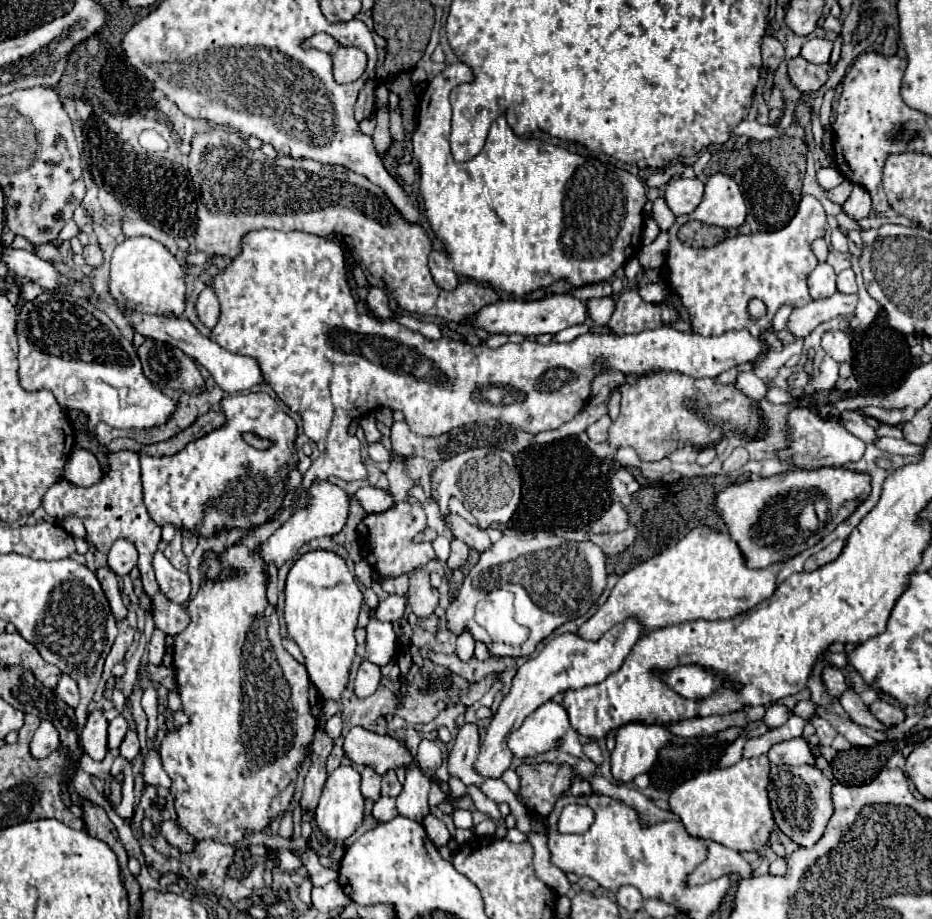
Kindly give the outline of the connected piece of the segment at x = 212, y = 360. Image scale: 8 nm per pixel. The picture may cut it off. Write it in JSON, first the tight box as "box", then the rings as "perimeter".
{"box":[124,312,264,394],"perimeter":[[[124,312],[126,318],[130,320],[130,324],[136,328],[136,332],[140,332],[146,338],[154,338],[160,342],[168,342],[176,348],[180,348],[184,354],[188,354],[190,358],[194,358],[196,362],[200,362],[216,380],[216,384],[226,390],[228,394],[234,392],[242,392],[242,390],[250,390],[256,384],[264,382],[264,374],[260,370],[260,364],[256,358],[250,356],[240,356],[240,354],[232,354],[228,350],[224,350],[222,346],[218,346],[216,342],[212,342],[210,338],[202,336],[188,320],[184,318],[166,318],[166,316],[150,316],[150,314],[140,314],[140,312]]]}

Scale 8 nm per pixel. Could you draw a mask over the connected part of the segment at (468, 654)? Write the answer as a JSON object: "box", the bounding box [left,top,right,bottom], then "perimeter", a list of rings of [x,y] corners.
{"box":[456,628,474,660],"perimeter":[[[468,628],[458,634],[456,654],[460,660],[470,660],[474,656],[474,638],[472,638],[472,632]]]}

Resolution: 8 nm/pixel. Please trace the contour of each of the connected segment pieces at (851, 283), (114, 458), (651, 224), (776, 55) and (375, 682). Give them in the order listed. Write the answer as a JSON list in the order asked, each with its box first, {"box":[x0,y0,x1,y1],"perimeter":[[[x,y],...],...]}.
[{"box":[838,268,856,294],"perimeter":[[[852,268],[842,270],[838,274],[838,292],[844,292],[844,294],[854,294],[856,292],[856,278],[854,278]]]},{"box":[42,452,190,634],"perimeter":[[[116,452],[116,454],[108,454],[110,460],[110,470],[108,474],[94,486],[90,488],[76,488],[68,482],[56,482],[44,496],[42,506],[48,512],[48,516],[52,518],[70,518],[76,516],[84,522],[86,526],[86,540],[90,544],[94,544],[96,550],[108,554],[110,546],[114,540],[124,538],[128,542],[132,542],[138,550],[138,570],[142,574],[142,584],[146,594],[152,598],[154,602],[154,622],[156,628],[160,628],[164,634],[178,634],[182,632],[190,618],[184,606],[170,602],[158,588],[156,580],[154,580],[154,568],[152,568],[152,556],[158,548],[160,542],[160,526],[150,518],[146,506],[144,506],[144,496],[142,496],[142,478],[140,478],[140,458],[136,452]]]},{"box":[642,218,660,244],"perimeter":[[[648,218],[648,220],[646,220],[646,226],[644,226],[644,236],[642,236],[642,242],[644,242],[644,244],[650,244],[650,242],[652,242],[658,234],[660,234],[658,224],[656,224],[652,218]]]},{"box":[762,32,784,68],"perimeter":[[[770,32],[762,38],[762,60],[766,68],[778,68],[780,60],[784,58],[784,46],[778,38],[774,38]]]},{"box":[356,660,380,698],"perimeter":[[[362,660],[360,668],[358,668],[358,676],[356,676],[356,696],[358,698],[366,698],[370,694],[376,692],[376,688],[380,686],[380,666]]]}]

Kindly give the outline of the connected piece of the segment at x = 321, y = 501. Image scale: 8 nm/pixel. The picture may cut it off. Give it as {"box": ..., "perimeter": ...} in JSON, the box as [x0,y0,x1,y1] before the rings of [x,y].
{"box":[258,480,352,576],"perimeter":[[[316,480],[306,492],[306,506],[298,508],[264,544],[260,544],[258,556],[264,560],[264,574],[268,576],[268,568],[272,564],[276,568],[280,568],[284,562],[294,560],[294,556],[298,554],[302,544],[310,542],[312,538],[332,536],[332,534],[340,532],[346,524],[350,500],[352,500],[352,494],[348,494],[344,488],[340,488],[336,484],[330,484],[328,480]]]}

